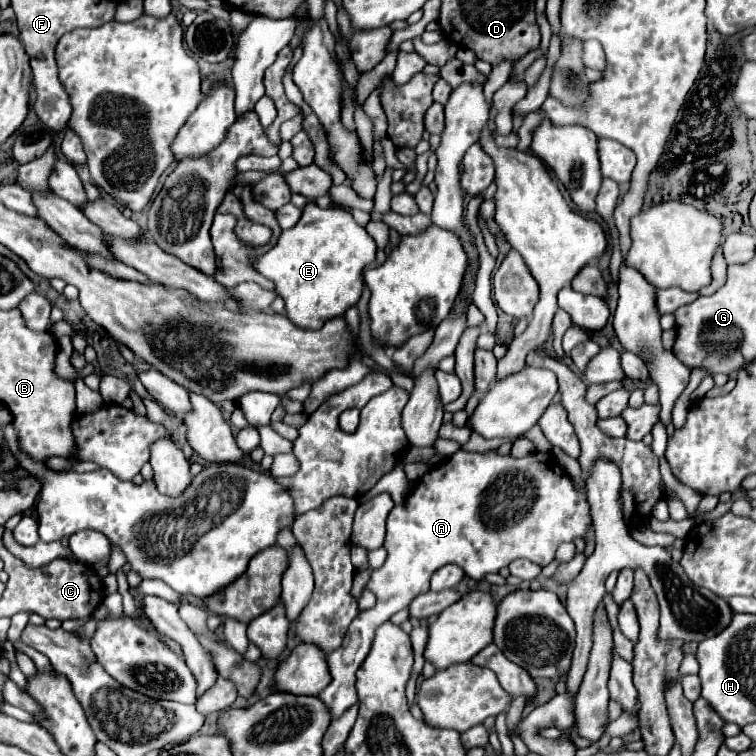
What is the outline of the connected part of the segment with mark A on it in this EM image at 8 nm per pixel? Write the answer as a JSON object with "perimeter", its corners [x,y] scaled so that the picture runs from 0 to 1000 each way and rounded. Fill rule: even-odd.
{"perimeter":[[[603,597],[593,610],[579,612],[571,623],[566,623],[548,644],[548,652],[537,657],[532,671],[521,671],[511,689],[511,713],[508,726],[513,729],[511,745],[492,755],[487,769],[487,779],[497,787],[497,800],[481,811],[476,811],[466,824],[455,843],[452,856],[434,866],[434,885],[439,893],[439,903],[421,919],[423,927],[434,935],[439,954],[444,954],[463,933],[468,933],[468,901],[471,885],[479,880],[484,864],[489,861],[495,835],[500,827],[513,821],[524,808],[542,800],[542,795],[566,782],[569,761],[590,745],[601,745],[624,766],[638,766],[643,758],[659,758],[664,750],[672,750],[680,739],[701,739],[714,750],[722,750],[735,726],[743,718],[759,718],[762,713],[772,713],[783,694],[780,668],[772,652],[762,652],[757,634],[735,615],[728,599],[701,599],[690,607],[680,607],[675,602],[646,599],[622,599]]]}

